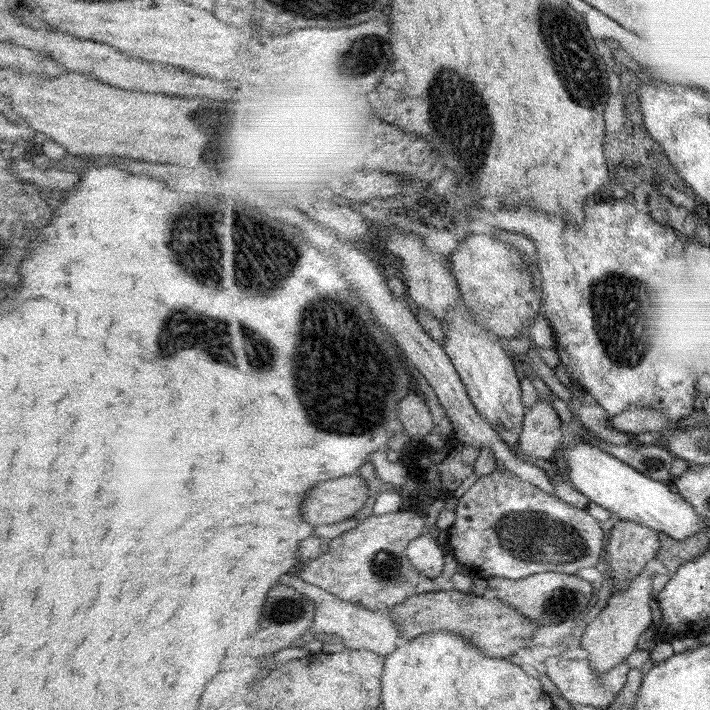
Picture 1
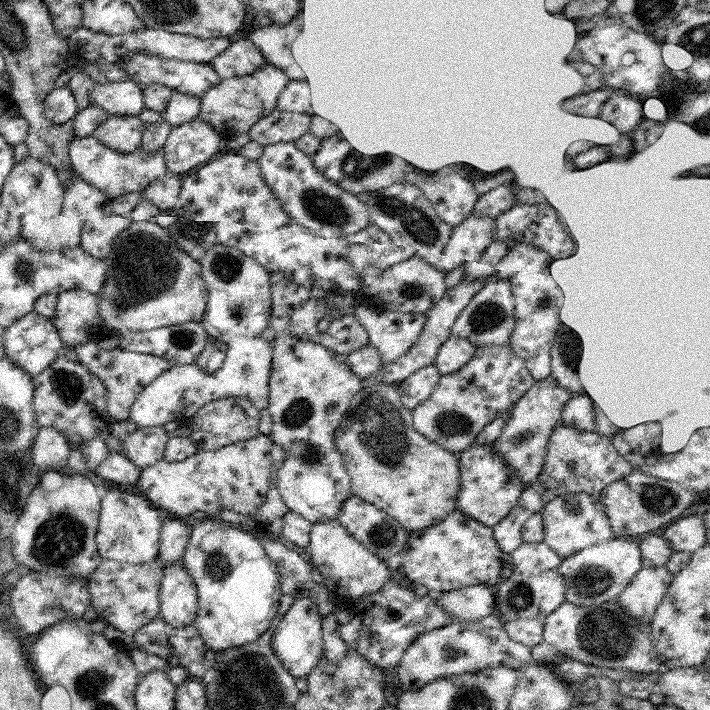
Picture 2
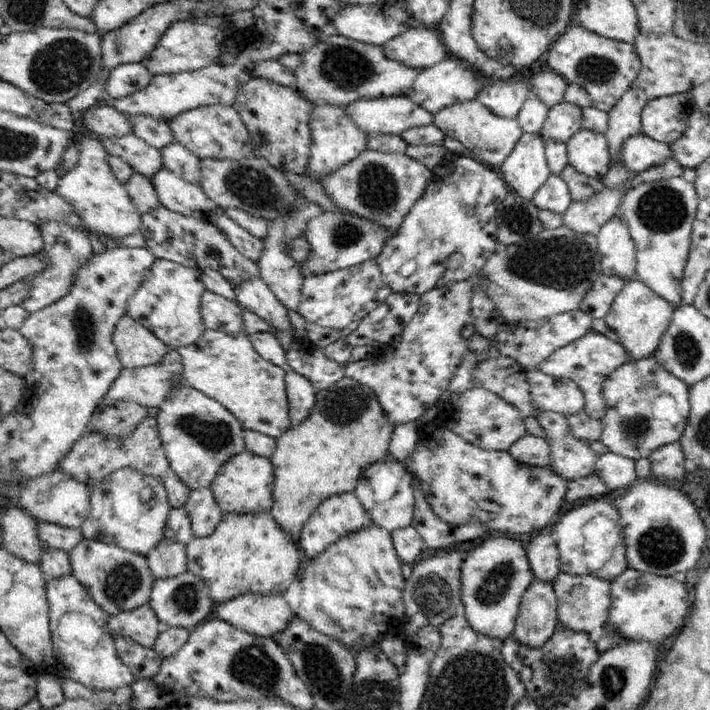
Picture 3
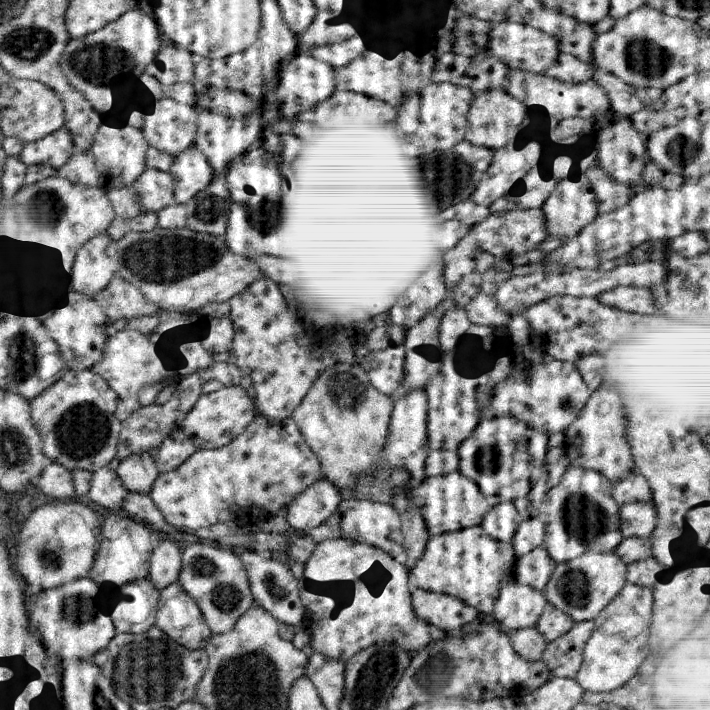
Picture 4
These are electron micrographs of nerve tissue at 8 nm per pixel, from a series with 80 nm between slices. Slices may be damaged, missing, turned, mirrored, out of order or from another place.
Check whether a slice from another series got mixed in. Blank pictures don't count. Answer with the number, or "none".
1

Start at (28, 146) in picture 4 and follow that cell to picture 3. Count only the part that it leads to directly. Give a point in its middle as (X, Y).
(640, 153)

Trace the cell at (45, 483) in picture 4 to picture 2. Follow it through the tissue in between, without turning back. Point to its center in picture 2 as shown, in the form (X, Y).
(50, 452)

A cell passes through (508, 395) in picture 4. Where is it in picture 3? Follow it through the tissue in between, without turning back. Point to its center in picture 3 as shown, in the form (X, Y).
(150, 385)

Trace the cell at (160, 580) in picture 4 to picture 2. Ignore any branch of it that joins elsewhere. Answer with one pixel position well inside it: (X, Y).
(173, 536)

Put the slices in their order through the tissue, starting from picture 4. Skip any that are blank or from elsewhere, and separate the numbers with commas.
4, 3, 2

